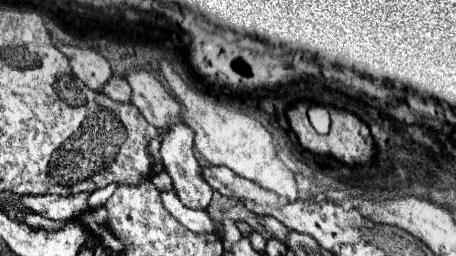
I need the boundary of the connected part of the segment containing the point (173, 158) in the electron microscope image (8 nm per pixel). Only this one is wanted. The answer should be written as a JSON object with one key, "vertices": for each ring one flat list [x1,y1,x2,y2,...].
{"vertices":[[174,123,160,143,160,155,162,155,164,171,172,177,174,191,180,197,180,201,184,201,184,205,188,205,190,209,206,209,212,199,212,187,200,177,200,165,194,157,192,129,188,129,188,125,184,123]]}

